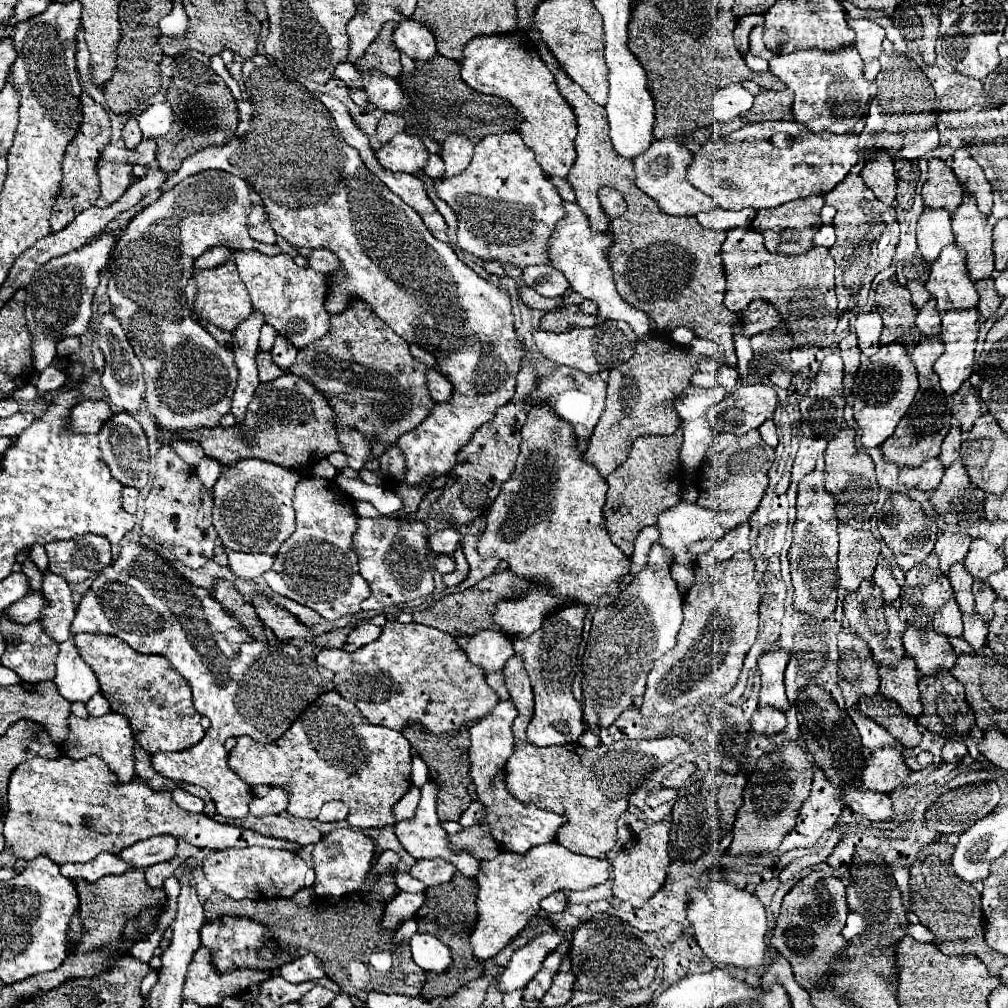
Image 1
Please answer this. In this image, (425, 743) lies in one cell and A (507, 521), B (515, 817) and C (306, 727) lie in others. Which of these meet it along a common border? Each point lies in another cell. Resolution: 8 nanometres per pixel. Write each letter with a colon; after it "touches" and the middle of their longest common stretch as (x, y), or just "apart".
A: apart
B: touches (468, 757)
C: touches (406, 739)

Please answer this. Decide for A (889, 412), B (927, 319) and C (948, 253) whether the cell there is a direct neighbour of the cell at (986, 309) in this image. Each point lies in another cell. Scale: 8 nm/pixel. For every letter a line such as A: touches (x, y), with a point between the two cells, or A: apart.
A: apart
B: apart
C: touches (978, 295)

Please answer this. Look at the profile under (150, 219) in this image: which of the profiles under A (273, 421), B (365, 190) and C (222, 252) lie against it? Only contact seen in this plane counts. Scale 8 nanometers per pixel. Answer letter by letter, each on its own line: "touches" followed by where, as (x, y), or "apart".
A: touches (203, 428)
B: touches (217, 169)
C: touches (211, 248)

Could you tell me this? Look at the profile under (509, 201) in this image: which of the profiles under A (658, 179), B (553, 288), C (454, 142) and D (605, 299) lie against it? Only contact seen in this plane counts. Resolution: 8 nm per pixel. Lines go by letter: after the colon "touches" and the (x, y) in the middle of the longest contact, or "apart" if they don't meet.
A: apart
B: touches (534, 264)
C: touches (466, 167)
D: touches (553, 230)

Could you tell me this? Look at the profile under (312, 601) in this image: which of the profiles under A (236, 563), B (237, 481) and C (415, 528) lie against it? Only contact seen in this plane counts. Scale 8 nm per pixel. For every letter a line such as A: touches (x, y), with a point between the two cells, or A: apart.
A: touches (270, 567)
B: touches (294, 514)
C: touches (358, 565)

